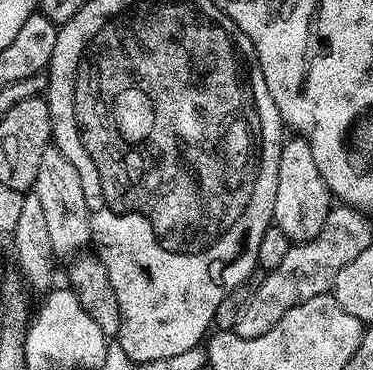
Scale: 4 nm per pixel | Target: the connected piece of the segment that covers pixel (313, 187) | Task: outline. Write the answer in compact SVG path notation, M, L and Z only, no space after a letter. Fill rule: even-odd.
M293 135L282 144L279 155L279 179L275 187L275 207L273 224L277 225L290 242L310 241L323 231L327 215L331 208L331 194L323 175L319 175L319 166L315 155L311 153L309 142L300 135Z

